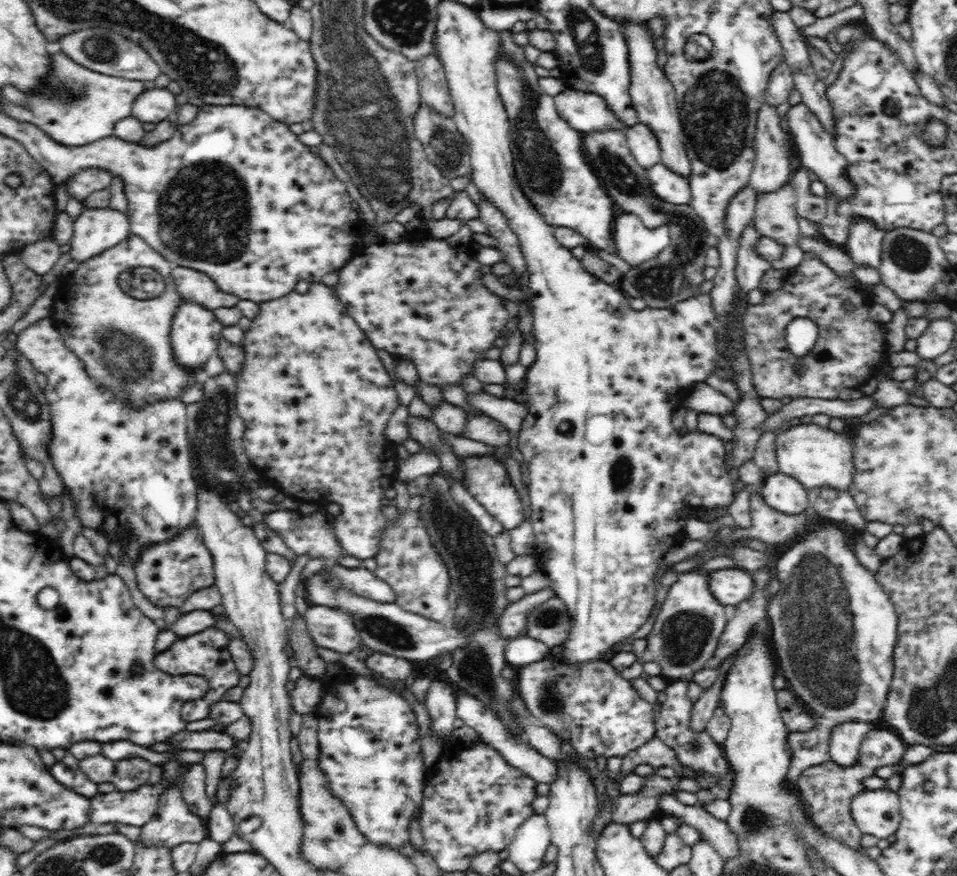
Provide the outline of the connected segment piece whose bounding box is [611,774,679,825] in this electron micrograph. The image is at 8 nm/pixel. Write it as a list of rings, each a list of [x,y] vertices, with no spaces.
[[[658,774],[644,777],[644,786],[638,794],[621,795],[612,805],[612,823],[630,825],[638,820],[647,821],[658,812],[658,798],[675,795],[678,790],[676,779],[668,780]]]

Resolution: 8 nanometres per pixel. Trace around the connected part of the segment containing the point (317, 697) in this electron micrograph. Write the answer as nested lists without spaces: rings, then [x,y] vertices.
[[[303,674],[295,682],[293,691],[289,692],[293,710],[300,715],[314,713],[324,696],[322,686],[322,680]]]

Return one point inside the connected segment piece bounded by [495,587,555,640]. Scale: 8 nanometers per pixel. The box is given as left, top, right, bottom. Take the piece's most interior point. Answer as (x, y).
(511, 623)

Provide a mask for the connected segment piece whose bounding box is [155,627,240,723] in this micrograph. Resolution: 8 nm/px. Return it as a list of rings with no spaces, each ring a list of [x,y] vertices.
[[[217,627],[208,628],[202,632],[180,638],[169,649],[164,652],[158,652],[155,656],[155,665],[170,676],[196,675],[203,676],[210,683],[210,690],[206,692],[206,696],[202,696],[202,700],[198,700],[198,704],[204,704],[204,712],[200,712],[202,718],[188,718],[188,723],[194,720],[204,720],[209,718],[210,706],[218,700],[223,700],[226,690],[238,686],[240,682],[240,673],[236,668],[235,662],[232,660],[230,651],[228,650],[230,639],[228,635]]]

